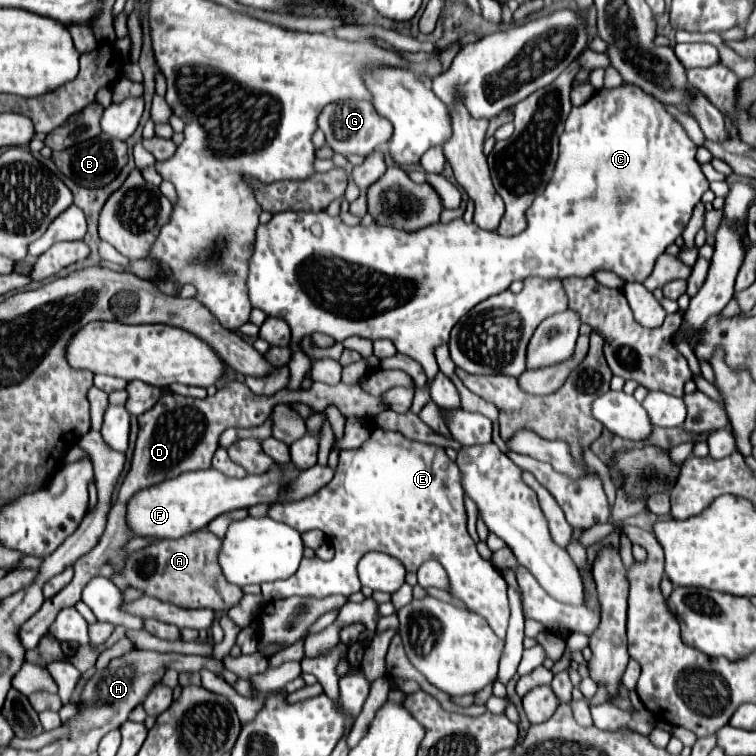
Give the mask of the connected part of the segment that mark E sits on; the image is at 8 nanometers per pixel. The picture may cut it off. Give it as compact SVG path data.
M374 427L372 437L350 455L350 451L340 453L340 463L336 469L334 479L324 485L314 495L308 495L304 499L296 501L284 501L274 503L268 509L268 517L290 523L298 531L310 531L320 529L330 537L330 543L336 549L336 555L332 561L302 561L298 571L284 579L284 581L272 581L262 585L262 595L266 601L272 599L284 599L284 597L314 597L324 599L328 595L352 595L360 591L360 581L356 575L356 565L362 555L368 551L382 551L398 559L408 571L416 571L422 561L436 559L442 563L442 567L448 573L450 581L450 595L460 599L470 611L480 613L488 625L494 629L494 633L502 639L506 639L506 629L510 621L510 605L506 595L506 581L500 575L496 567L492 567L486 559L480 557L476 551L476 543L466 531L466 509L464 509L464 491L460 487L460 469L454 461L450 461L442 447L436 445L424 445L418 441L410 441L400 433L394 431L382 431Z

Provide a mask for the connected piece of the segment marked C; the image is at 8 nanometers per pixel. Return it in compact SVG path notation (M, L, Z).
M624 83L622 87L616 89L600 89L596 91L596 95L592 95L592 99L588 99L584 105L580 107L572 107L568 119L566 119L566 129L560 135L560 153L558 153L558 161L556 161L556 169L554 175L550 179L550 183L546 185L544 193L538 195L534 199L534 203L528 207L526 217L528 217L528 227L526 231L522 231L516 237L496 237L480 227L476 227L474 223L468 225L462 219L456 219L452 223L434 223L428 225L420 231L400 231L392 225L388 227L380 227L380 223L372 223L368 227L364 225L356 225L350 227L346 225L340 215L338 217L330 217L326 211L320 213L308 213L308 211L284 211L284 213L276 213L266 225L260 225L256 231L256 243L254 243L254 253L248 261L248 279L246 279L246 287L248 287L248 297L252 301L252 307L262 309L266 315L270 317L280 317L286 319L290 329L292 329L292 359L288 364L290 369L290 379L287 389L296 390L300 385L312 366L310 358L297 348L304 335L322 331L326 335L332 335L336 341L344 341L346 337L358 335L358 337L366 337L366 339L392 339L398 353L408 355L412 359L416 359L426 375L428 375L428 383L430 379L438 373L438 363L434 359L434 347L448 343L450 331L452 327L458 323L458 319L462 315L466 315L474 305L478 305L480 301L502 293L510 287L512 281L524 281L528 277L542 277L542 279L566 279L566 277L588 277L594 275L596 271L614 271L616 275L620 275L624 281L644 281L652 269L656 259L666 251L668 245L672 245L676 241L676 237L682 235L682 231L686 229L694 207L698 205L700 197L704 195L704 191L708 191L708 179L704 177L700 163L696 163L696 145L692 143L692 139L686 135L686 131L682 129L682 125L664 109L664 105L658 99L652 99L652 95L644 93L640 87Z

